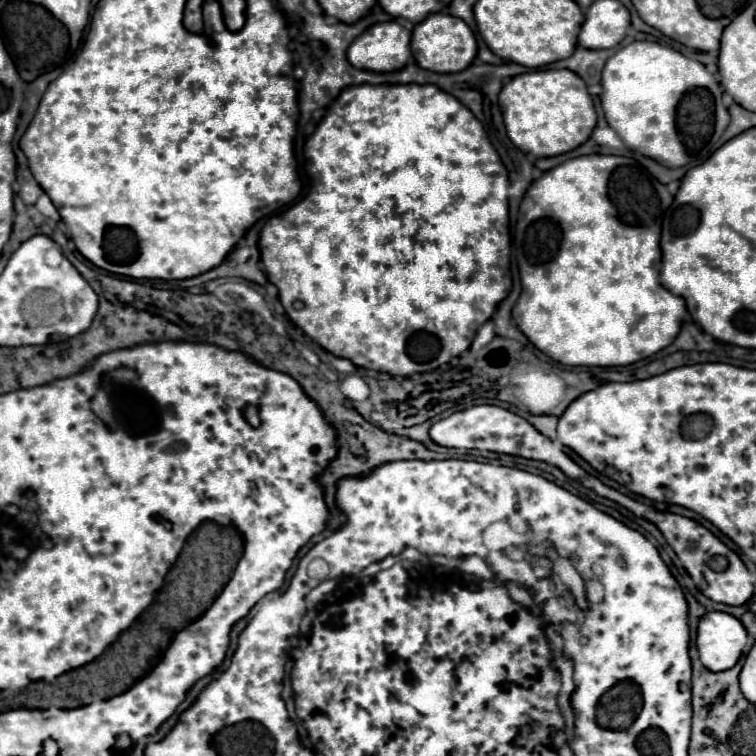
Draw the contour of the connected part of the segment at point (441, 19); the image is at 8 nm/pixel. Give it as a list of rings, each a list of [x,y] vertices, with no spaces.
[[[433,13],[425,21],[417,23],[413,29],[413,39],[411,39],[411,51],[419,67],[435,73],[457,73],[463,71],[465,67],[471,65],[471,61],[477,55],[477,41],[469,25],[453,17],[449,13]]]

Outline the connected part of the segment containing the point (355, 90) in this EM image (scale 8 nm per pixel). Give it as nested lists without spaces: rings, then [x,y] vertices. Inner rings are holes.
[[[357,85],[357,87],[347,87],[343,89],[343,93],[335,99],[335,103],[329,107],[327,115],[323,117],[323,121],[319,123],[317,131],[313,133],[307,139],[305,143],[305,157],[309,159],[311,163],[311,169],[309,169],[309,177],[311,177],[311,191],[305,199],[301,199],[299,203],[295,203],[289,211],[285,211],[283,215],[277,215],[277,217],[271,217],[263,231],[261,231],[261,239],[259,239],[259,249],[261,249],[261,261],[265,265],[265,271],[267,271],[267,277],[271,283],[277,281],[277,287],[279,287],[279,299],[287,311],[287,315],[291,317],[291,321],[295,325],[299,325],[313,341],[317,341],[323,349],[327,349],[329,353],[337,355],[337,357],[345,357],[345,359],[351,359],[357,367],[363,367],[363,369],[373,369],[373,371],[385,371],[389,375],[413,375],[413,373],[423,373],[423,371],[433,371],[437,367],[441,367],[443,363],[447,363],[451,357],[457,357],[461,355],[463,351],[469,349],[477,329],[493,315],[493,311],[497,309],[497,305],[507,297],[509,293],[509,281],[507,281],[507,273],[509,273],[509,205],[507,205],[507,185],[509,185],[508,173],[497,155],[497,151],[493,149],[493,145],[489,143],[487,139],[487,133],[483,129],[483,125],[475,119],[475,115],[465,107],[461,105],[453,95],[441,91],[439,87],[435,85]],[[353,171],[357,171],[357,187],[353,187]],[[353,191],[357,191],[357,215],[353,215]],[[295,301],[303,301],[305,307],[303,309],[295,309],[293,303]]]

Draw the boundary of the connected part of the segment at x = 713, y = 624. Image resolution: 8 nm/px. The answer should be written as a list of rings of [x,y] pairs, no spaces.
[[[705,613],[697,627],[699,661],[709,671],[733,667],[747,643],[747,631],[739,619],[729,613]]]

